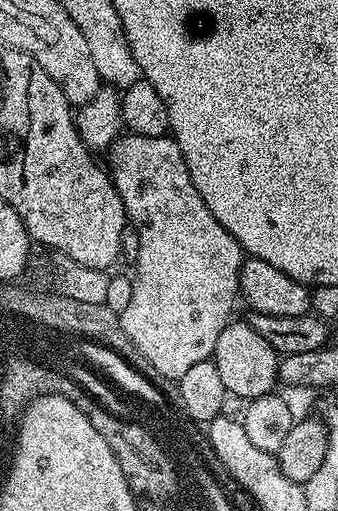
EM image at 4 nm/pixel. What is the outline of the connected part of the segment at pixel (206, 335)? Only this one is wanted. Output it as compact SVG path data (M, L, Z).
M126 132L109 145L107 155L109 155L107 172L113 178L114 187L119 191L119 199L123 199L128 224L135 226L139 233L139 255L135 262L137 273L132 274L133 298L131 303L127 303L127 307L119 314L121 326L123 331L127 331L127 335L131 335L131 343L135 343L135 347L139 347L139 351L143 351L143 355L147 355L147 359L151 359L151 367L155 367L158 378L166 377L178 382L180 377L190 370L195 363L203 363L212 358L213 348L223 331L223 327L229 324L234 316L233 308L239 305L239 294L241 292L239 279L241 278L243 250L241 244L225 230L223 223L219 223L219 219L215 219L215 215L211 215L211 211L207 211L207 203L203 203L199 191L195 191L195 183L191 183L191 175L187 171L183 151L179 151L179 143L175 143L172 136L148 137L147 135Z

